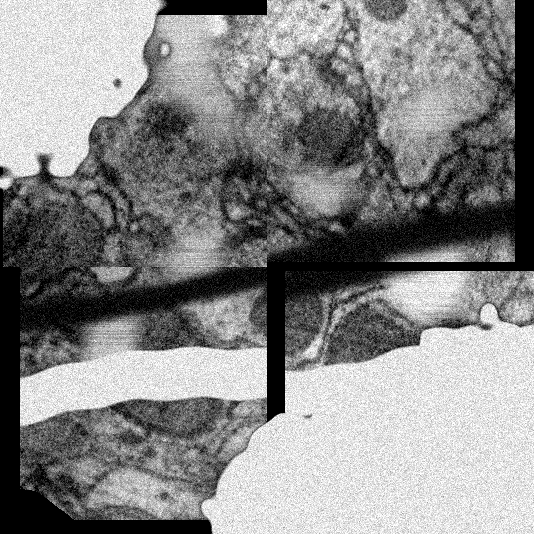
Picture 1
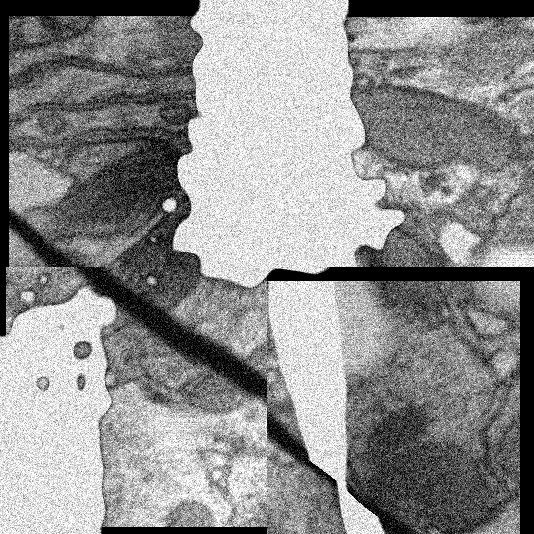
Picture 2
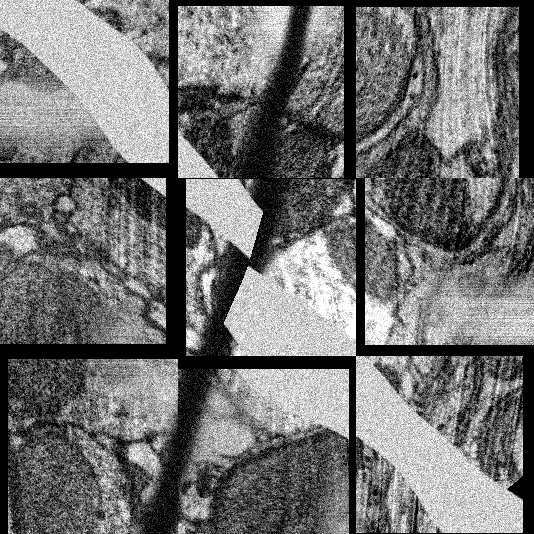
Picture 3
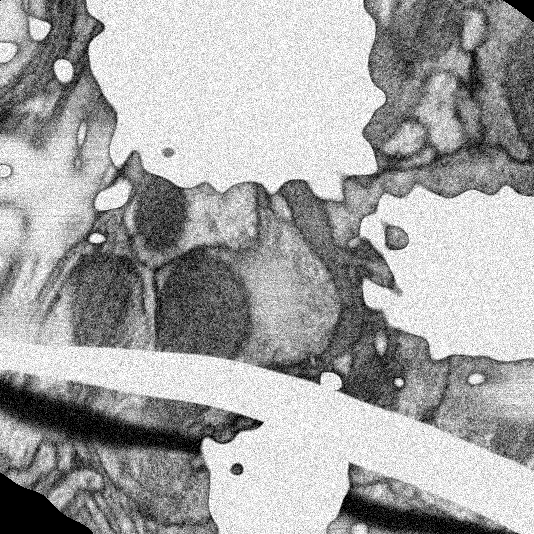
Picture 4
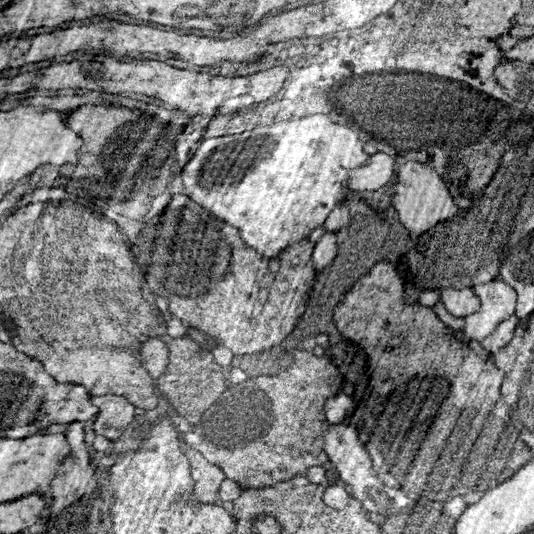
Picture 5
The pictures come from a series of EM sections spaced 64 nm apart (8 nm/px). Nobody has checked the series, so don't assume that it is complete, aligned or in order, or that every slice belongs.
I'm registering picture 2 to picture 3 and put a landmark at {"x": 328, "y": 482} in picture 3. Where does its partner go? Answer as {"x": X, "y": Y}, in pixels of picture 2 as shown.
{"x": 407, "y": 117}

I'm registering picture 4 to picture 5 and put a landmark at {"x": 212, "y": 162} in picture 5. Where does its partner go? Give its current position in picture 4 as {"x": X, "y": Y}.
{"x": 148, "y": 221}

